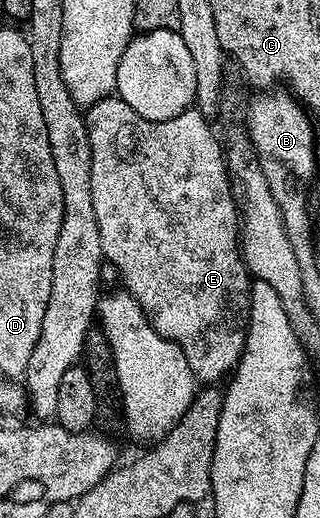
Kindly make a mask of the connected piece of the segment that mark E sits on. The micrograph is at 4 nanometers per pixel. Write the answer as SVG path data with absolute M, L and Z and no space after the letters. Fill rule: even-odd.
M114 94L99 102L88 105L85 125L89 128L91 142L91 198L95 202L95 222L99 222L99 242L103 242L105 260L116 269L119 280L125 284L124 291L130 292L139 302L151 326L163 338L179 346L187 366L191 366L193 377L205 386L213 386L224 381L241 361L245 349L245 339L249 329L249 286L251 277L245 261L241 258L239 239L239 209L231 187L231 177L227 163L227 152L217 141L210 121L195 106L189 107L170 121L148 121L141 118L120 96Z

